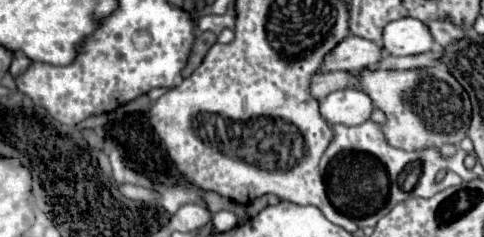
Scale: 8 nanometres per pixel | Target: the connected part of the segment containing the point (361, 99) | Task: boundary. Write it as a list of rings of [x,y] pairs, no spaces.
[[[346,88],[332,92],[324,100],[320,100],[320,112],[330,124],[358,126],[370,120],[374,104],[364,90]]]

